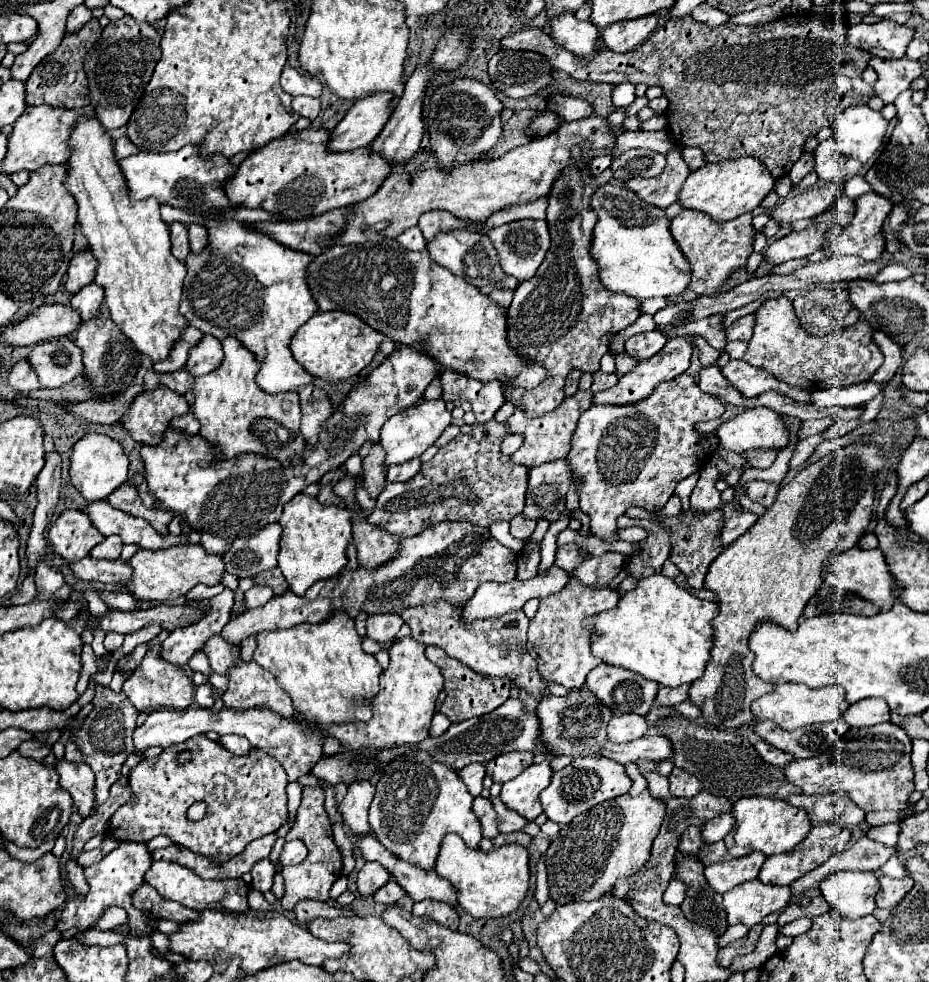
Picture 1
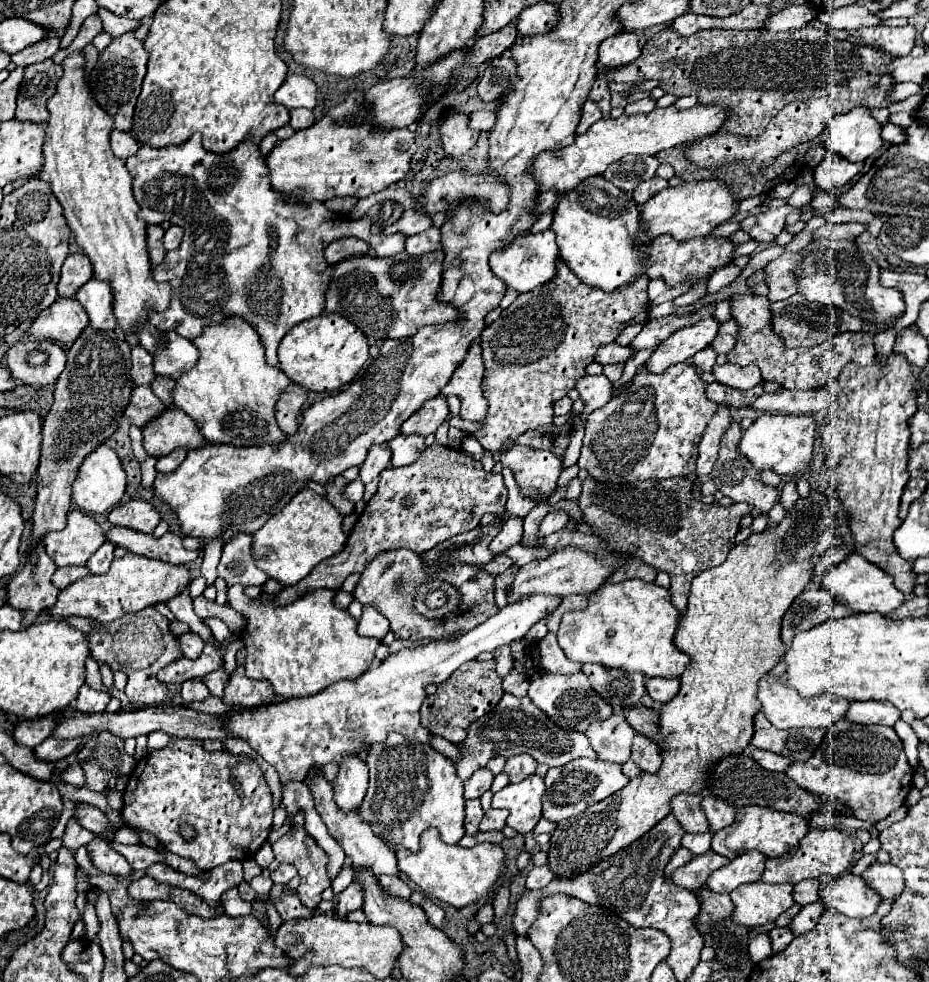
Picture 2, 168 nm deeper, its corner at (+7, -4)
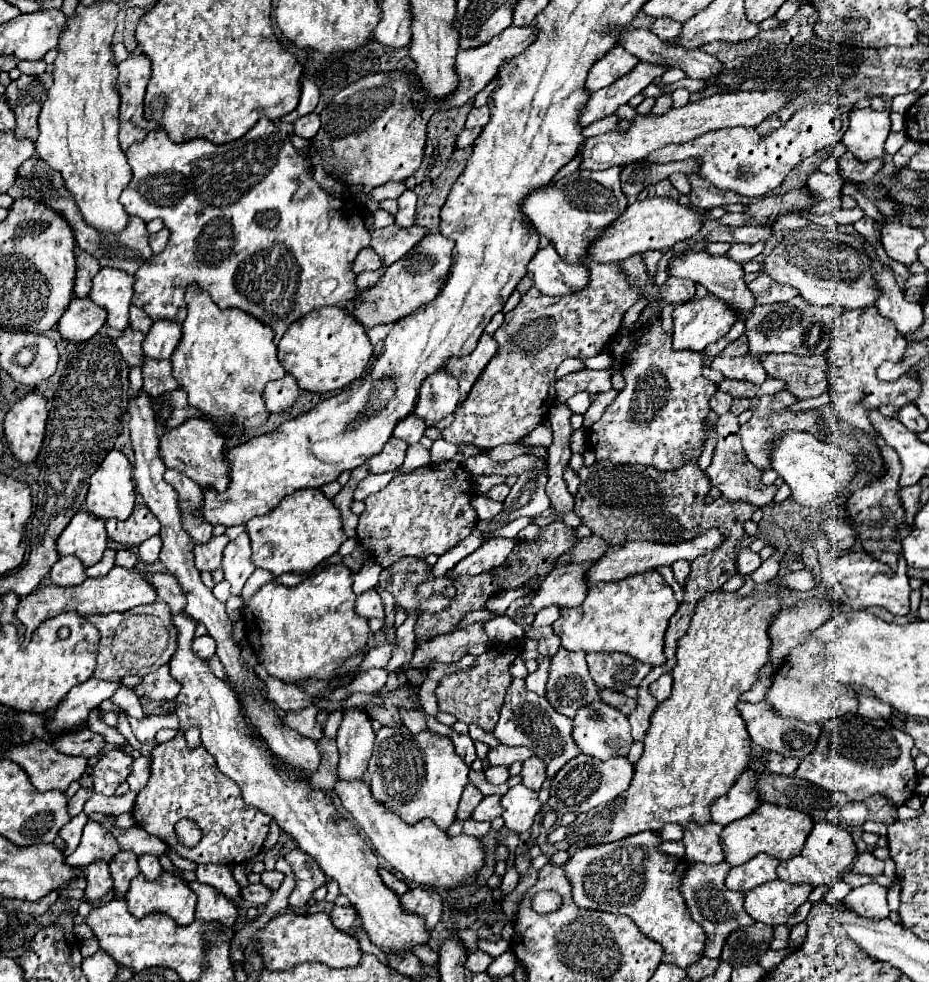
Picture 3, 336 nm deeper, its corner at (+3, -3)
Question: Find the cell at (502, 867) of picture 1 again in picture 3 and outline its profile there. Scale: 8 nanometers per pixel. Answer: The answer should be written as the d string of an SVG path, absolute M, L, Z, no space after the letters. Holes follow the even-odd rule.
M336 781L334 793L340 797L342 807L364 829L378 855L382 855L402 877L414 885L428 889L452 889L472 879L484 865L484 849L480 839L470 835L448 837L432 819L422 819L416 825L404 823L396 813L388 811L378 799L374 799L366 781Z

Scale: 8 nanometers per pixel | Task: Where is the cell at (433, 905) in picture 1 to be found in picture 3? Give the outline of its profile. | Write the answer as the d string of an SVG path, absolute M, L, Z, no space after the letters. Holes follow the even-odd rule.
M414 887L400 897L400 905L408 913L424 917L428 931L432 931L442 917L442 897L438 895L438 891Z

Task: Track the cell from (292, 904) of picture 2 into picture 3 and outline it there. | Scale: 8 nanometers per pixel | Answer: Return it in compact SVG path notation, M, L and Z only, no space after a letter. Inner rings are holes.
M248 883L246 887L240 887L240 897L250 905L262 907L270 901L272 891L268 887L262 887L262 883Z

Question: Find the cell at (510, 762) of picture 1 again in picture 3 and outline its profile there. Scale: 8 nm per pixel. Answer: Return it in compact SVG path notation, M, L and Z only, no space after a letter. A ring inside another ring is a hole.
M538 757L526 759L522 767L522 783L532 791L540 791L544 779L546 779L546 763Z

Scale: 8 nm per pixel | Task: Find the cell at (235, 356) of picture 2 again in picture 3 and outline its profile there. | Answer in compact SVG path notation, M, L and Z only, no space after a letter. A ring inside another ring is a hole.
M190 283L186 289L186 307L188 315L182 323L182 337L178 347L174 349L170 363L172 375L188 393L190 405L198 407L208 419L218 419L218 431L228 439L228 435L238 433L242 435L248 427L260 427L268 419L268 411L262 399L262 391L268 381L286 375L284 367L276 359L276 345L274 345L274 331L260 323L246 311L240 309L218 309L210 295L200 289L198 283Z

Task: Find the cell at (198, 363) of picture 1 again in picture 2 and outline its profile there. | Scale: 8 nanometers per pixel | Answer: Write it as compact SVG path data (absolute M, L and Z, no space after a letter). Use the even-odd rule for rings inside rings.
M166 332L166 336L170 336L170 348L154 356L154 372L178 380L182 372L188 372L196 366L200 354L198 348L192 344L192 340L178 336L176 332Z

